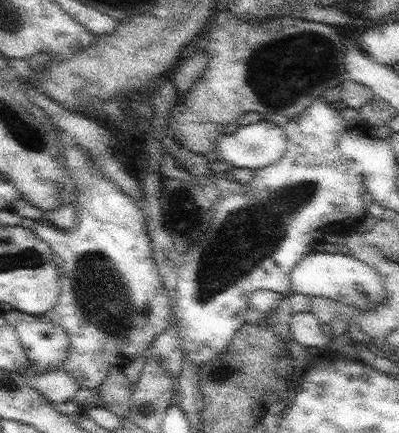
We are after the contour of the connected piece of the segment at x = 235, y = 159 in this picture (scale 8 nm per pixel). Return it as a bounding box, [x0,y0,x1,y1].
[215,119,286,169]

